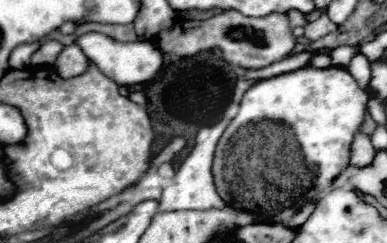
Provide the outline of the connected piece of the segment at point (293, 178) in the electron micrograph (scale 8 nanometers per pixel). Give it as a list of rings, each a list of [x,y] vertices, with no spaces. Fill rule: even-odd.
[[[304,66],[294,72],[254,82],[240,104],[238,114],[224,130],[214,156],[214,182],[220,198],[244,212],[256,214],[258,222],[270,222],[286,208],[300,208],[320,192],[328,190],[338,172],[350,164],[350,142],[360,130],[366,114],[368,92],[360,90],[348,70],[330,66],[324,70]]]

